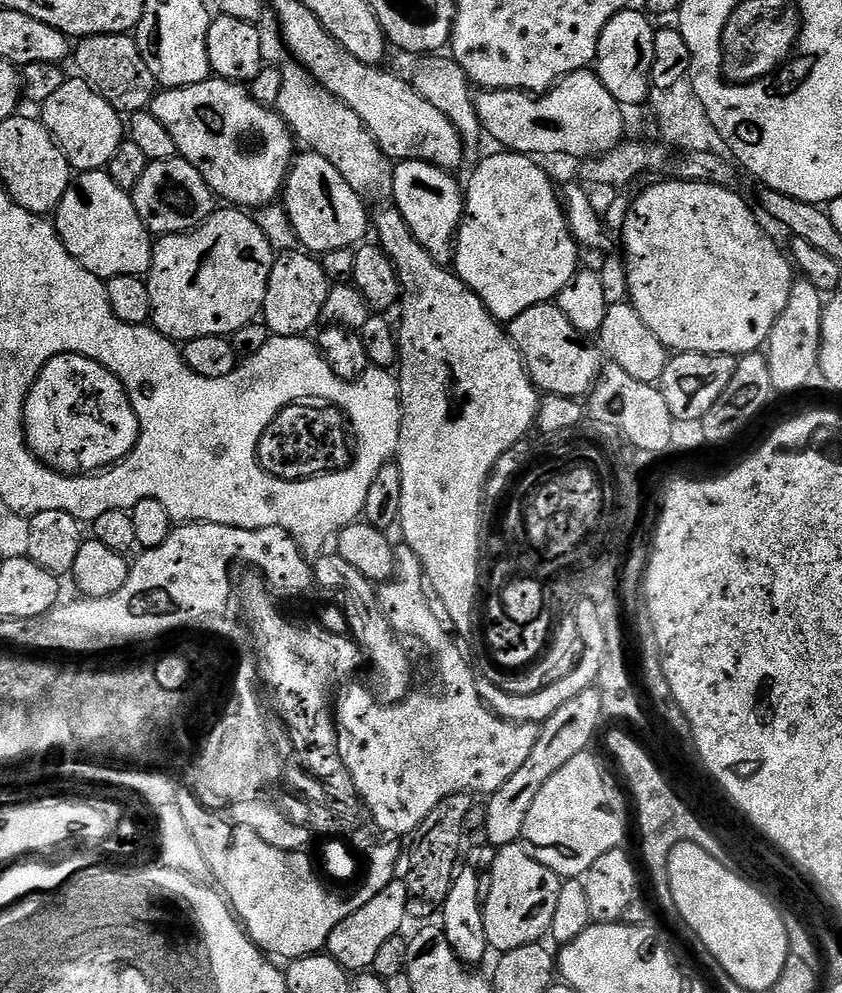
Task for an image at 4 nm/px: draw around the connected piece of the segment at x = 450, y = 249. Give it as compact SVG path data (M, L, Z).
M401 160L390 172L391 203L406 218L410 234L434 258L434 262L448 266L453 263L456 250L456 231L464 218L465 189L451 171L417 160Z

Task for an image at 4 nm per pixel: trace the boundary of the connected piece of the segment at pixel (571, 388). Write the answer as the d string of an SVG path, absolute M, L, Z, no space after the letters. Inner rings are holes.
M555 302L530 306L530 310L522 310L518 318L507 321L506 331L516 349L522 354L529 378L541 393L573 398L587 397L604 370L606 360L599 347L595 343L587 344L584 341L587 339L581 332L574 330L574 326L570 326L570 318L562 314L562 310Z

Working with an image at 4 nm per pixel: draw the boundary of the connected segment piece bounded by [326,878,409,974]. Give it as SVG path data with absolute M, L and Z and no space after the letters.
M393 878L362 910L354 910L350 918L342 918L334 930L330 930L330 938L326 945L327 955L334 958L350 974L359 974L365 970L371 969L378 949L389 938L401 935L404 920L409 919L408 914L408 887L404 885L403 879Z

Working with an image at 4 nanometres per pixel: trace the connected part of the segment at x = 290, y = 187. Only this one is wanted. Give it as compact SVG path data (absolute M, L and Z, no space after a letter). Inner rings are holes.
M304 150L293 159L288 179L284 181L282 203L290 214L290 222L294 222L297 241L309 253L356 248L367 237L364 236L367 232L369 235L370 212L364 209L365 201L350 190L350 182L317 152Z

